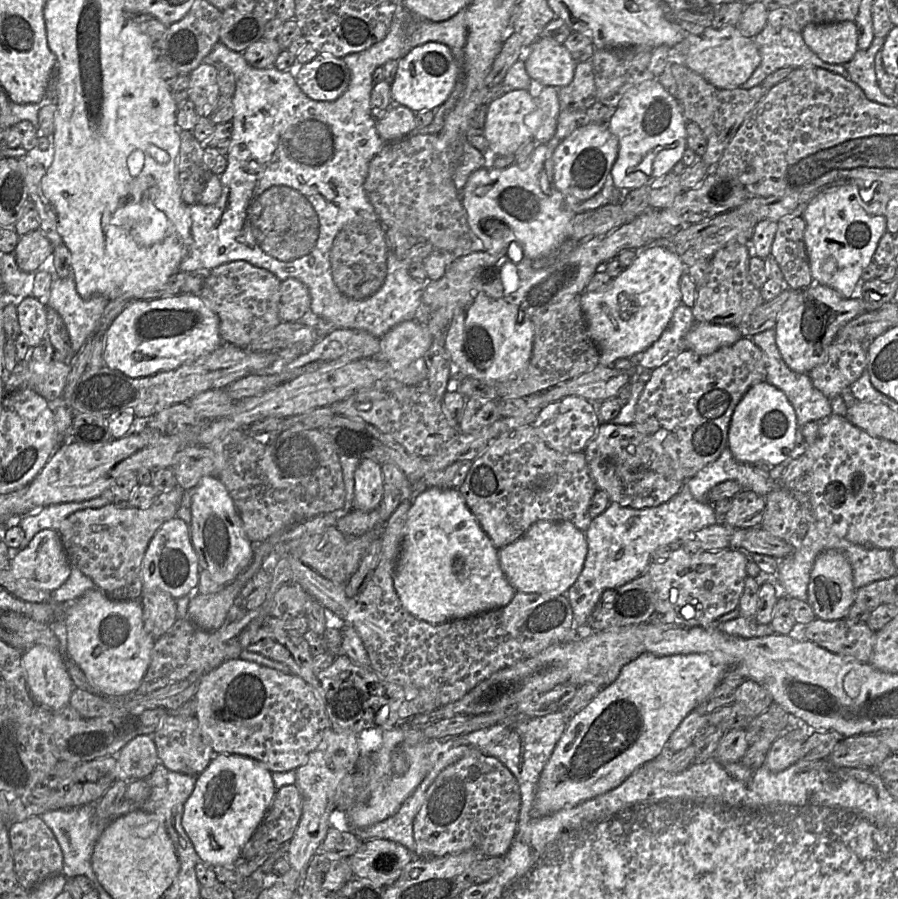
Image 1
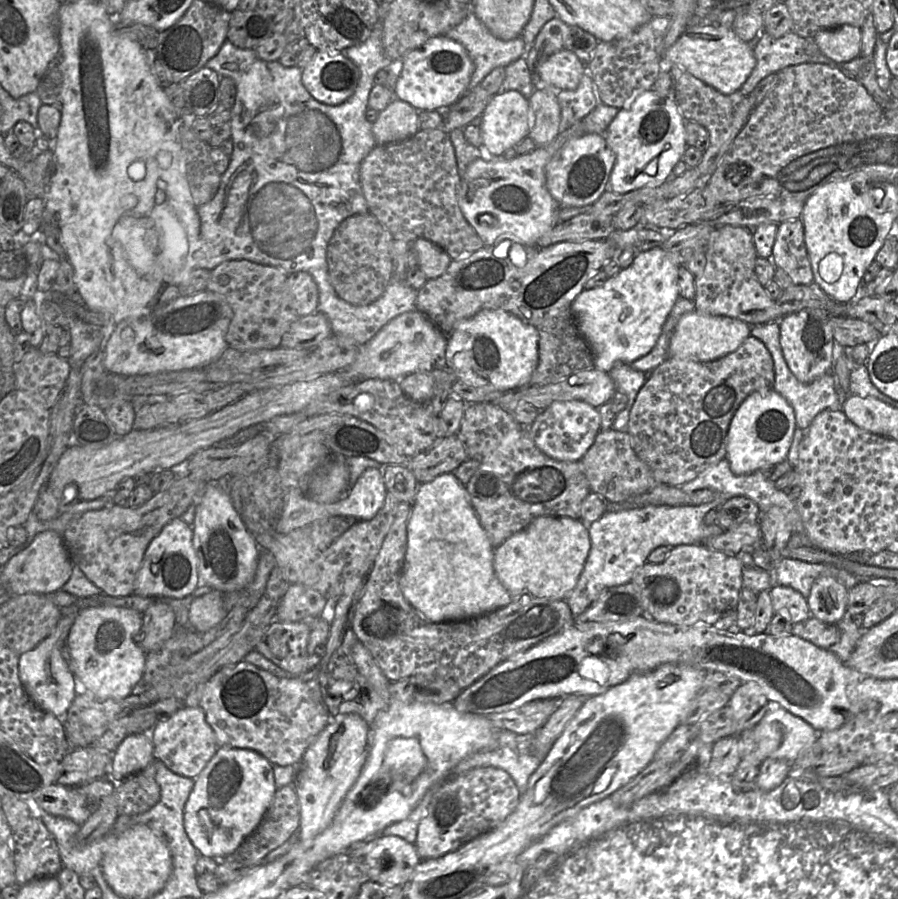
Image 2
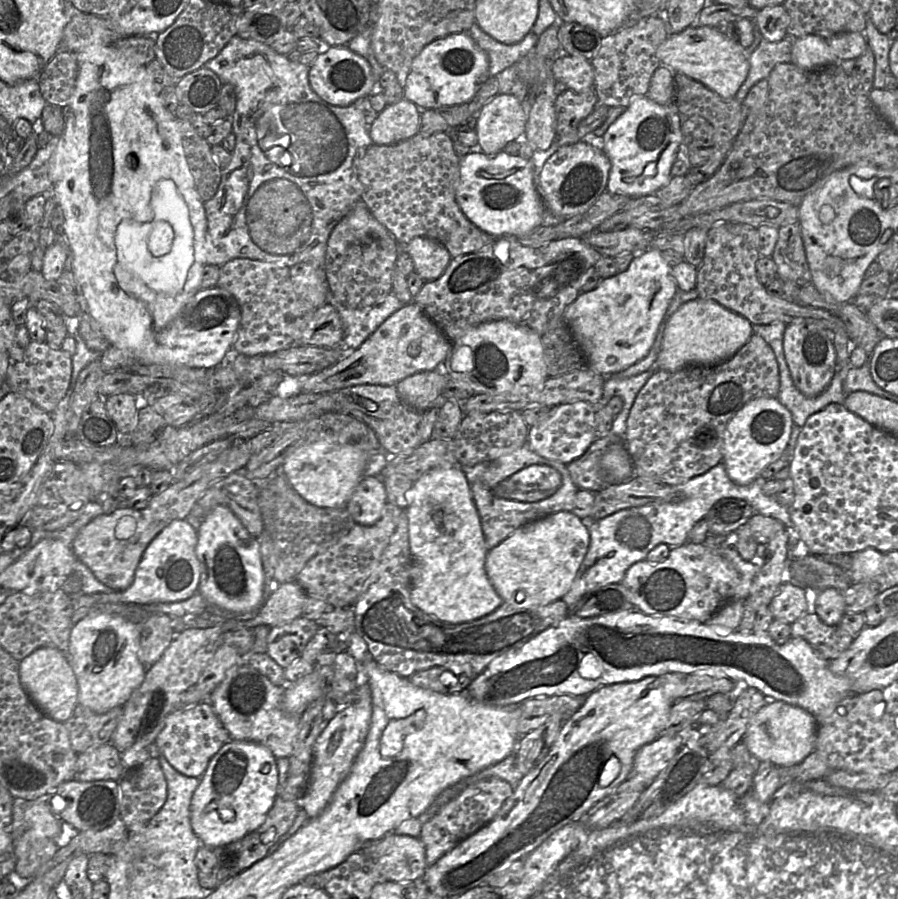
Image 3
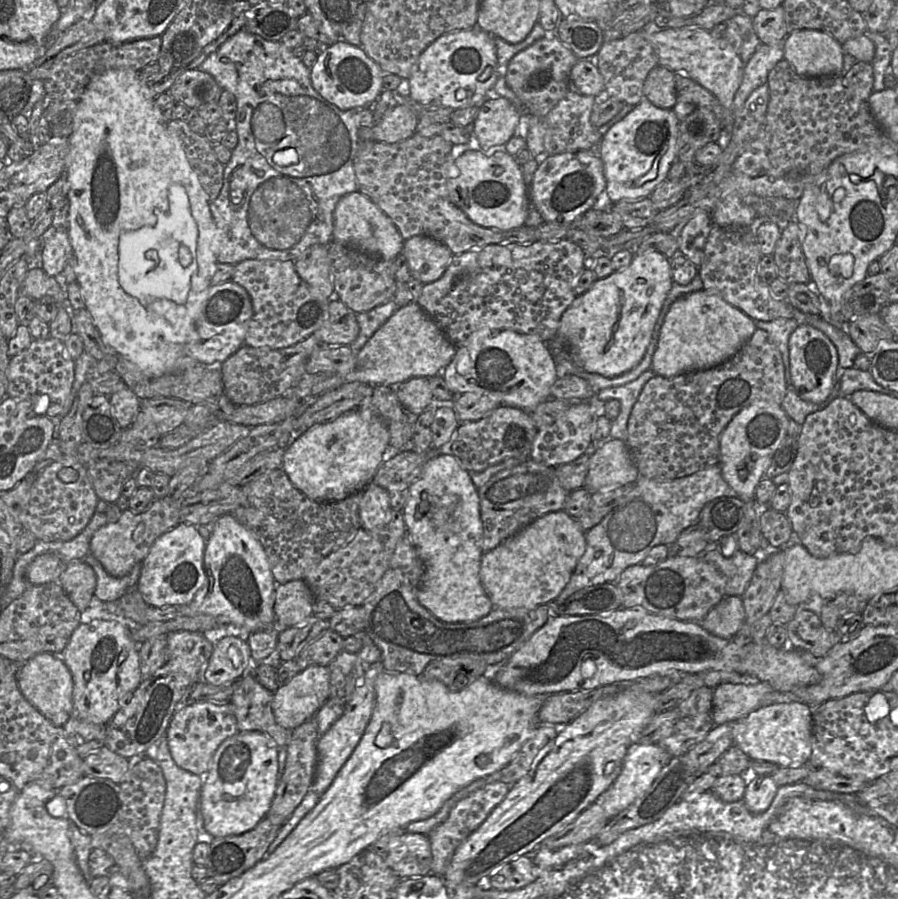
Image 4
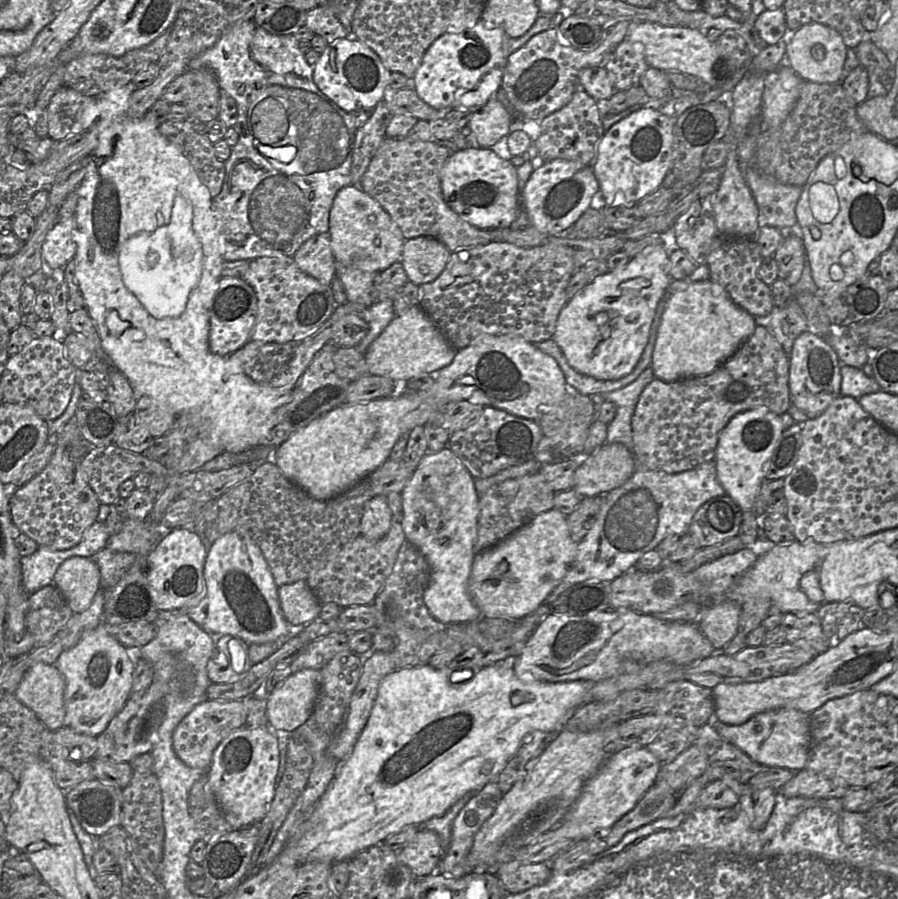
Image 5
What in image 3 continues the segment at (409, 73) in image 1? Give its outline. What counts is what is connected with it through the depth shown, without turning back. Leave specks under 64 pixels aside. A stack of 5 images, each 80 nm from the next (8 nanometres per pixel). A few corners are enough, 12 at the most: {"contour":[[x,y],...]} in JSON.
{"contour":[[467,32],[413,59],[403,98],[419,109],[472,100],[490,76]]}

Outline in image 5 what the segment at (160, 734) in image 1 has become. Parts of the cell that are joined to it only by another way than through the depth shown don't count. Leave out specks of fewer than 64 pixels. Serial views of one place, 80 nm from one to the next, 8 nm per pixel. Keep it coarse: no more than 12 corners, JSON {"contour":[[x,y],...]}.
{"contour":[[242,700],[197,704],[173,732],[188,767],[207,770],[218,745],[243,728]]}

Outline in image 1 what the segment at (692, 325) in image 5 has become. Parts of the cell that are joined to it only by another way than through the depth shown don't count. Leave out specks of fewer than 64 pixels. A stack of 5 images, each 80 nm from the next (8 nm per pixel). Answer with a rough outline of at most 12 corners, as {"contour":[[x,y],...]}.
{"contour":[[696,322],[685,348],[708,355],[742,338],[734,325]]}

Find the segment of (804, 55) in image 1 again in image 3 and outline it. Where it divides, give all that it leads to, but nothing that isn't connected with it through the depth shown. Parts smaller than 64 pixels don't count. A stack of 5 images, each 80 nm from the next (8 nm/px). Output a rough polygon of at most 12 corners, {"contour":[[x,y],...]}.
{"contour":[[796,38],[762,39],[748,55],[749,72],[735,98],[767,79],[780,63],[791,62]]}

